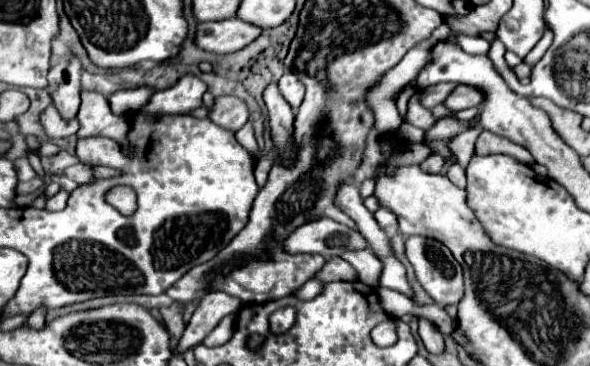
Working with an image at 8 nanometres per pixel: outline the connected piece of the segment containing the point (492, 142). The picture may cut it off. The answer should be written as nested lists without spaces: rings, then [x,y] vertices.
[[[489,130],[479,134],[479,140],[475,142],[475,154],[479,154],[479,156],[504,154],[527,165],[535,163],[534,158],[526,148],[507,138],[503,138],[503,136],[497,136],[497,134],[489,132]]]

